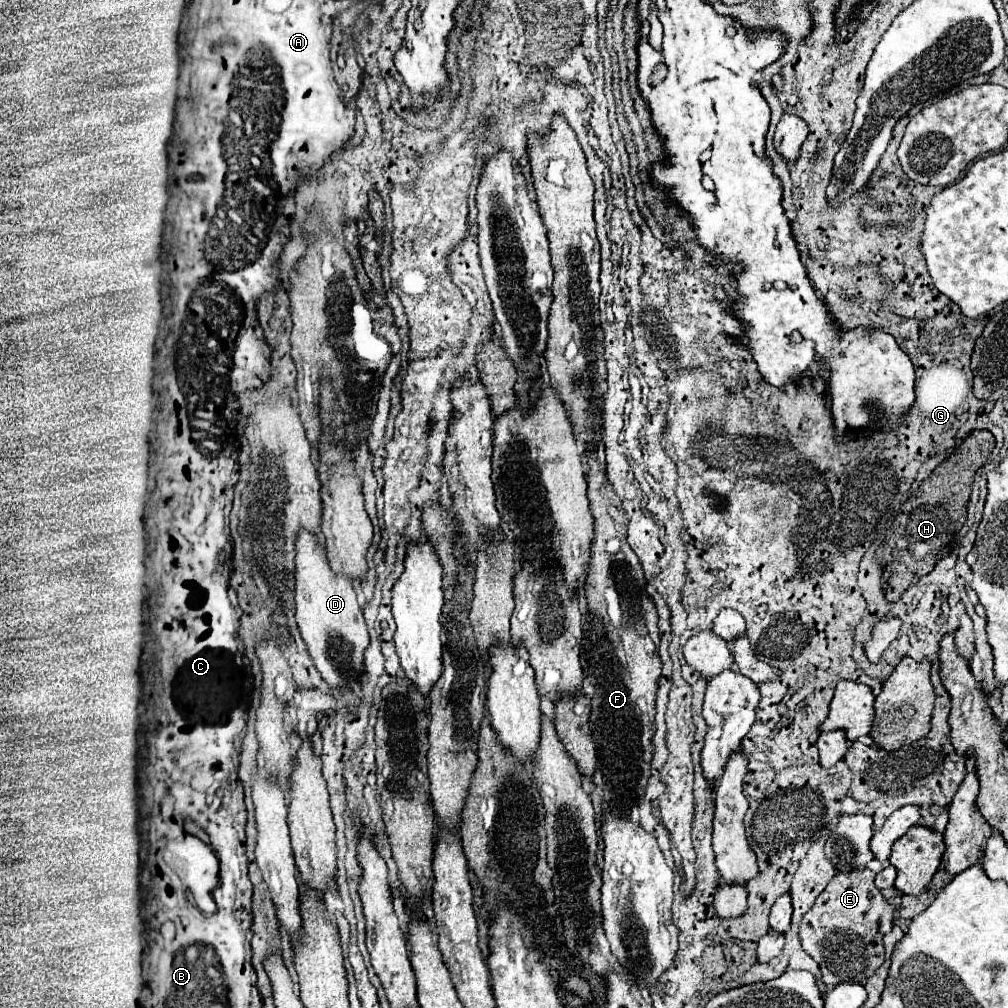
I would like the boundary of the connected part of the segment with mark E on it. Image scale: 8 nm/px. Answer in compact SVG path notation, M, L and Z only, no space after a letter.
M868 868L836 874L800 922L798 936L802 950L820 964L822 982L826 986L840 982L864 984L884 962L882 938L894 926L896 908L874 886L874 876L876 874Z

